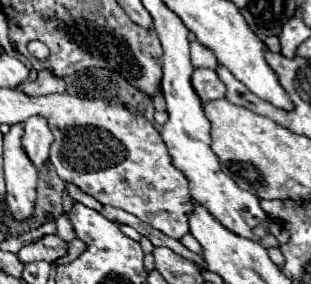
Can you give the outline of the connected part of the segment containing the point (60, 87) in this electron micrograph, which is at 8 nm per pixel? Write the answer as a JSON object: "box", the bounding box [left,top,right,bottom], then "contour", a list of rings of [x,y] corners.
{"box":[18,70,64,96],"contour":[[[42,70],[38,72],[38,80],[36,82],[24,82],[18,86],[20,92],[24,92],[26,96],[44,96],[44,94],[54,94],[54,92],[64,92],[64,80],[62,78],[54,78],[50,74],[50,70]]]}

